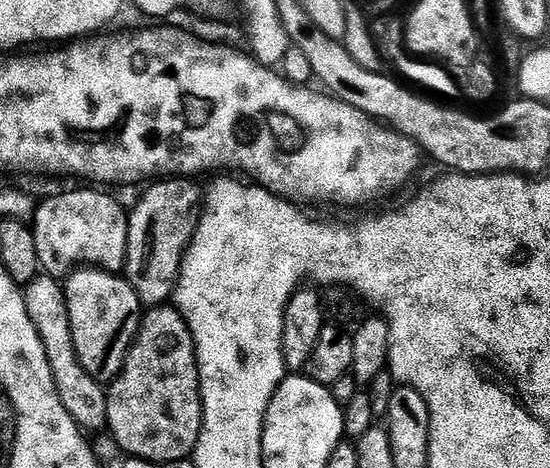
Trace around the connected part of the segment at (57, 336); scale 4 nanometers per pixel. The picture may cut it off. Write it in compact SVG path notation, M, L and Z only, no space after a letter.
M40 272L31 283L23 287L26 312L30 312L30 320L40 333L42 344L46 348L46 360L50 364L50 372L54 376L54 384L58 396L62 400L62 408L70 412L70 416L79 424L81 430L103 431L108 424L108 392L107 389L78 360L78 352L74 352L74 340L70 328L70 316L66 312L63 285L57 279Z

